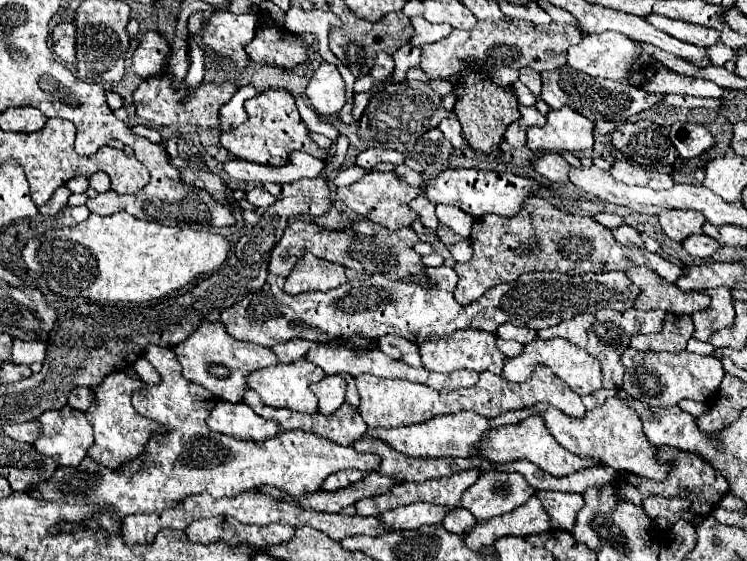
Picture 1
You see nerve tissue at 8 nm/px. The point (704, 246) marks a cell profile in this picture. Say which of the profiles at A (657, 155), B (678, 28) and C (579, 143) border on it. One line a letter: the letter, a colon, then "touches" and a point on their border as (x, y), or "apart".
A: apart
B: apart
C: apart

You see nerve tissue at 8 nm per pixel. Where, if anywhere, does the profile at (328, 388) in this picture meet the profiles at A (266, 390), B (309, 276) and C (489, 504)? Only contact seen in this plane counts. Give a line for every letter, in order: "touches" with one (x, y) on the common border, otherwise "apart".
A: touches (314, 392)
B: apart
C: apart

